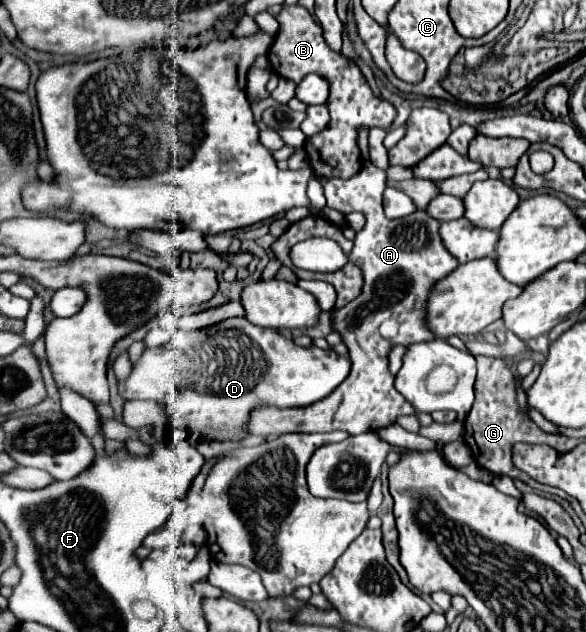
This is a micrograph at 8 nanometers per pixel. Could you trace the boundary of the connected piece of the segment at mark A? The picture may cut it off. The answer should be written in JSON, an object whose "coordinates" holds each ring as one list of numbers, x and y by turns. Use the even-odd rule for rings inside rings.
{"coordinates":[[368,163,362,167,362,171,352,177,352,179,332,179,332,177,318,177,318,181,324,187,324,195,328,201,330,209,336,209,340,213,350,213,350,211,360,211,366,217,366,225,356,233,354,237,354,249,349,255,344,255,340,245,332,239,324,239,324,237,314,237,314,239,306,239,300,241,298,245,292,247,290,251,290,259,296,267,306,269,306,271,316,271,316,273,330,273,330,271,338,271,340,267,344,267,346,263,352,262,360,269,364,275,364,285,362,285,362,293,352,299,348,305,340,307,340,309,332,309,332,325,334,331,342,335,342,343,346,343,348,351,350,351,350,361,352,361,352,373,348,375,348,381,344,381,344,385,340,385,340,389,336,389,336,393,332,393,332,397,326,397,324,401,312,403,308,407,292,407,292,409,278,409,274,405,258,405,252,413,250,419,244,425,244,431,248,435,262,435,262,437,278,437,280,433,296,433,296,431,304,431,304,433,324,433,324,431,346,431,348,435,360,435,366,431,376,431,382,427,392,425,400,415,414,415,416,411,412,411,412,405,408,405,408,401,404,401,404,397,394,389,394,377,388,371,388,353,392,349,392,345,412,345,412,343,420,343,420,341,430,341,434,339,432,333,428,333,428,327,424,325,424,301,428,295,428,289,442,277,446,277,448,273,452,273,458,267,458,261,450,257,450,253,444,249,440,235,438,235,438,227,440,223,432,217,428,217,426,211,414,211,412,215,404,217,404,219,388,219,382,211,382,191,384,191,384,181,386,181,386,171],[386,319,396,319,398,321,398,335,392,339,386,339,380,333,380,325]]}

